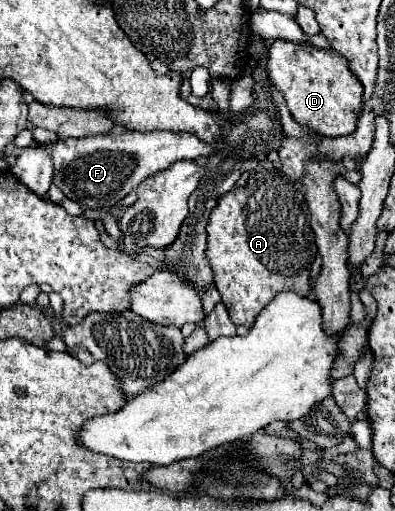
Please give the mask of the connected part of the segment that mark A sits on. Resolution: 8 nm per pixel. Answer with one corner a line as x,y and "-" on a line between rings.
264,167
252,173
244,187
222,195
212,209
206,231
206,255
214,271
214,285
236,325
252,327
262,307
282,291
310,295
310,265
318,253
314,233
308,223
302,187
282,171

